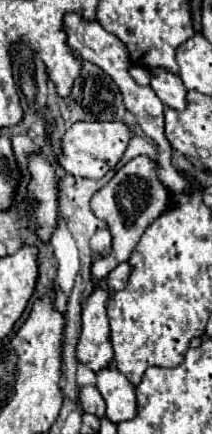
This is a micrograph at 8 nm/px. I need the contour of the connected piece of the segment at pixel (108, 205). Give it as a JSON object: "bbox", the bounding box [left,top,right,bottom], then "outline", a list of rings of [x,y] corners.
{"bbox":[90,156,174,282],"outline":[[[136,156],[132,158],[128,164],[124,164],[114,178],[102,186],[90,200],[90,208],[92,212],[104,220],[110,228],[112,234],[112,250],[110,254],[102,256],[100,260],[96,260],[92,264],[92,274],[94,274],[94,282],[98,282],[100,278],[108,276],[120,262],[126,262],[130,258],[130,254],[134,252],[140,236],[144,234],[144,230],[166,210],[174,208],[174,200],[172,194],[168,192],[168,188],[158,180],[158,164],[154,160],[150,160],[148,156]]]}

